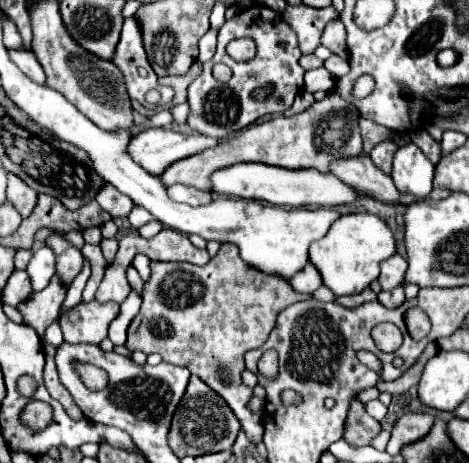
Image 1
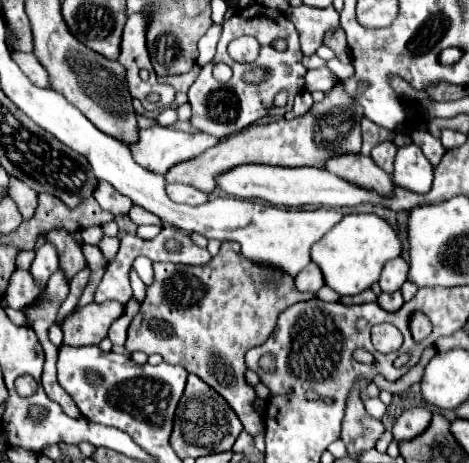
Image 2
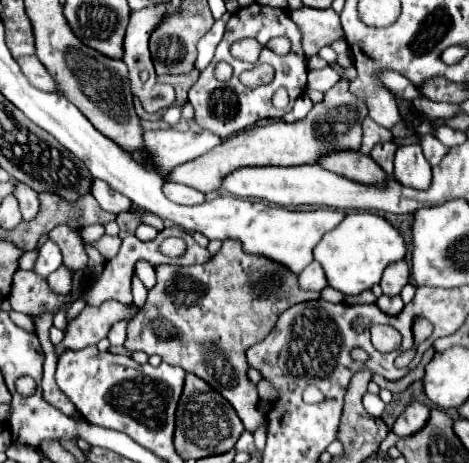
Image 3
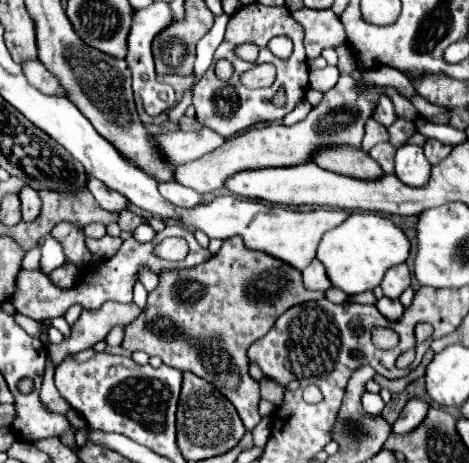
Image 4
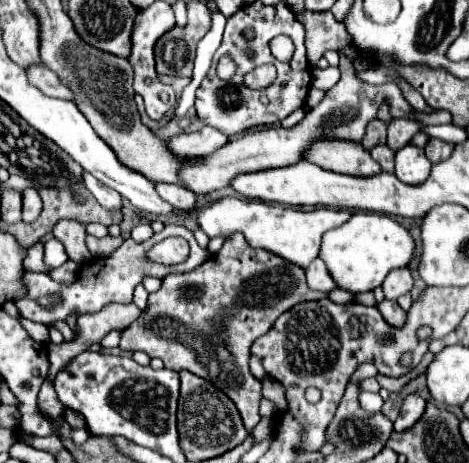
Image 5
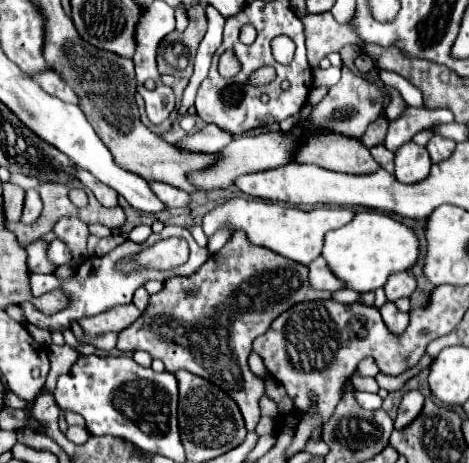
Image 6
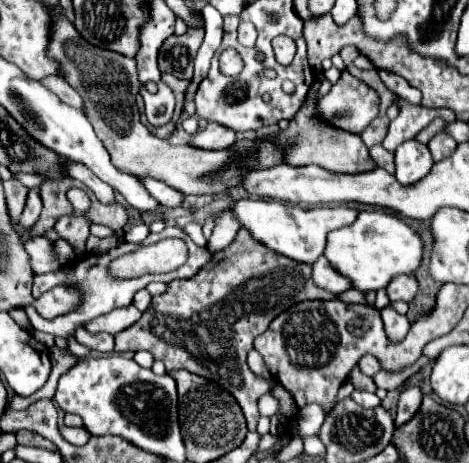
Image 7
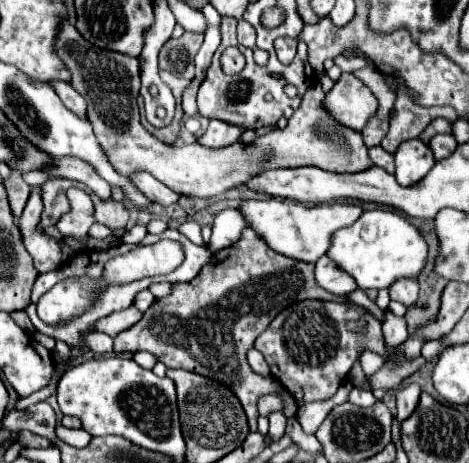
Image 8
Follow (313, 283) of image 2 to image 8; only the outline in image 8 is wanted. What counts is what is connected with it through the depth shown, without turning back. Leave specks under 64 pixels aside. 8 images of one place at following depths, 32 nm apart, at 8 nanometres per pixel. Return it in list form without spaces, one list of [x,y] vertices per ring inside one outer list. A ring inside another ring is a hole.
[[[322,256],[316,262],[314,278],[316,278],[318,286],[322,286],[324,290],[338,294],[338,296],[344,296],[344,294],[356,290],[356,282],[346,272],[340,272],[336,268],[336,264],[332,264],[332,260],[328,260],[328,256]]]

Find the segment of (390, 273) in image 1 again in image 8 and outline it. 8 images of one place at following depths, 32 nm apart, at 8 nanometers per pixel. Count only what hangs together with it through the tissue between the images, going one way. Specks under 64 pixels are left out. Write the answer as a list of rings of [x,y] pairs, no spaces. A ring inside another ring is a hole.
[[[400,278],[390,288],[390,300],[398,300],[406,306],[414,304],[418,298],[418,282],[416,278]]]

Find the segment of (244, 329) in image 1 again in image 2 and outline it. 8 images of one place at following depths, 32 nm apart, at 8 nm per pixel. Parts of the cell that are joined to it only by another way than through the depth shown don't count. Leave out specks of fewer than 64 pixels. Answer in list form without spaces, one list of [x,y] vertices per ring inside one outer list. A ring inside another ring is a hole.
[[[222,242],[220,252],[204,266],[156,262],[152,268],[154,282],[146,286],[146,298],[128,328],[126,348],[160,354],[164,362],[184,366],[190,374],[202,378],[230,404],[244,430],[256,438],[264,432],[264,416],[252,408],[256,394],[244,380],[244,354],[268,340],[282,310],[310,300],[314,294],[296,292],[292,276],[284,276],[284,272],[248,264],[236,242]]]

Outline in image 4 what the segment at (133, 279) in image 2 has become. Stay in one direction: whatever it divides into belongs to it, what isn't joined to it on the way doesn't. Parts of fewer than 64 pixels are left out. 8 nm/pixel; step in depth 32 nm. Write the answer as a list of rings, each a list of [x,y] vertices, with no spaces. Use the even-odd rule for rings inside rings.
[[[137,281],[133,288],[133,302],[140,308],[146,306],[148,292],[140,281]]]

